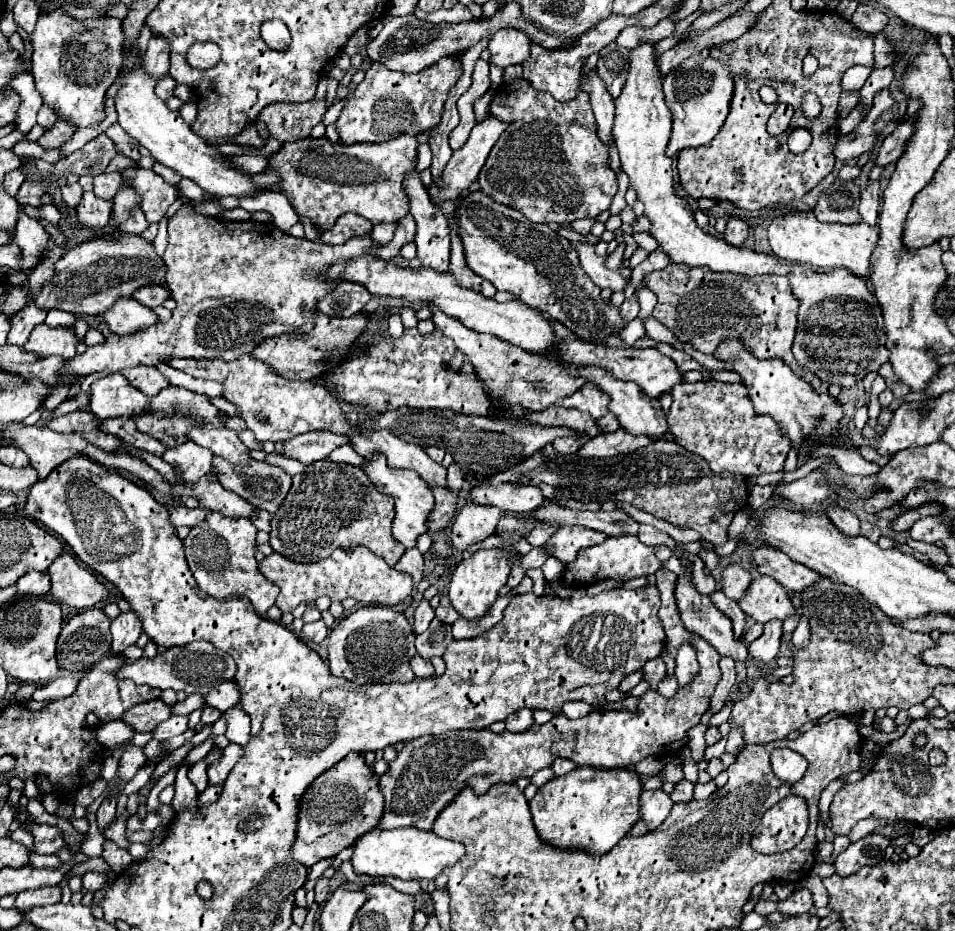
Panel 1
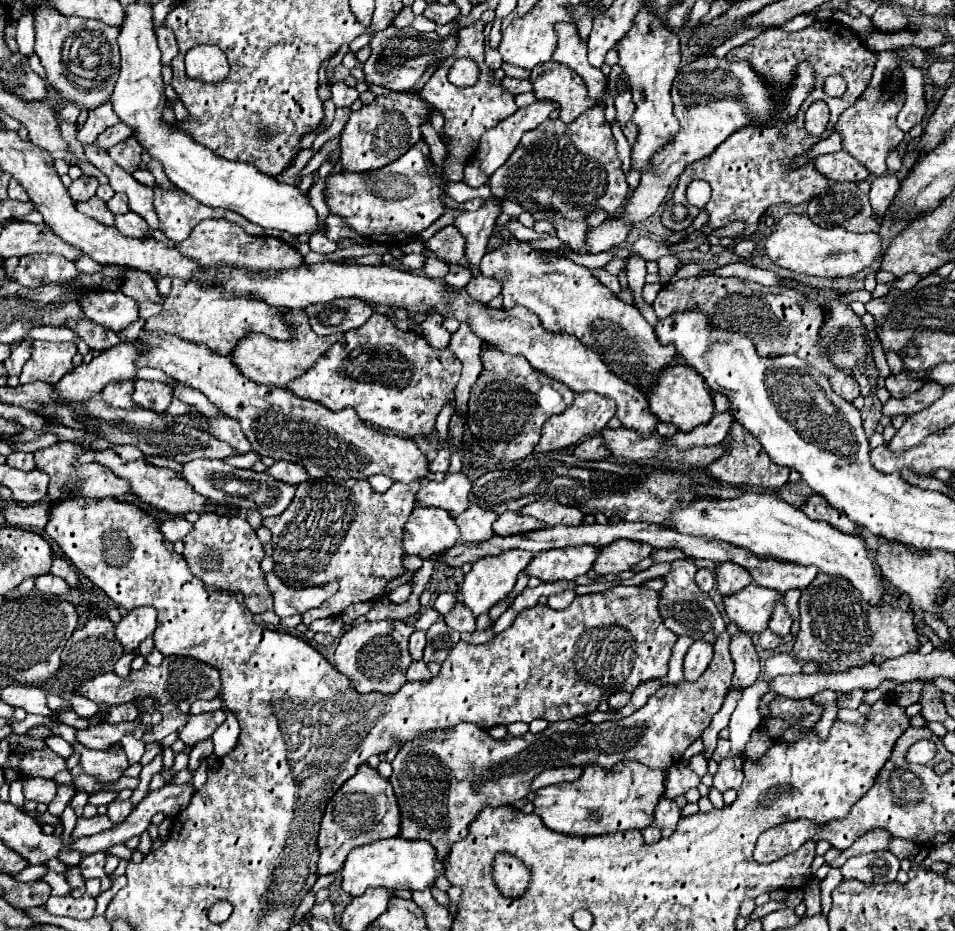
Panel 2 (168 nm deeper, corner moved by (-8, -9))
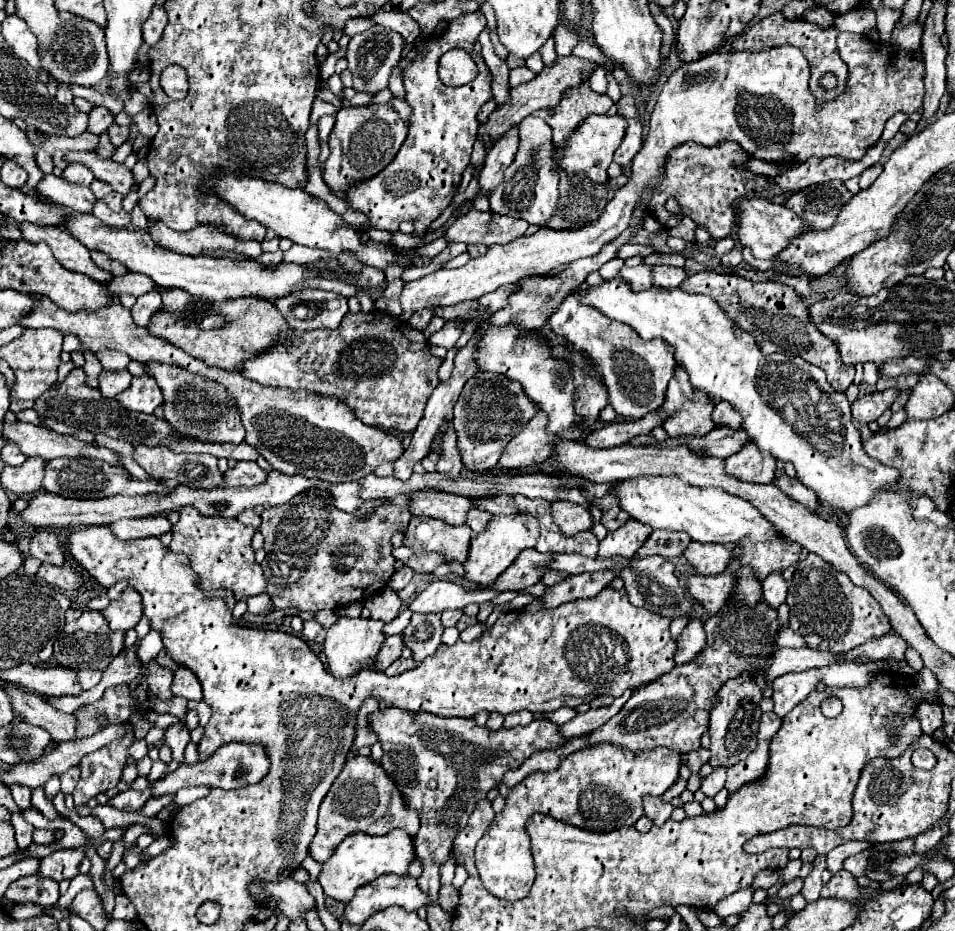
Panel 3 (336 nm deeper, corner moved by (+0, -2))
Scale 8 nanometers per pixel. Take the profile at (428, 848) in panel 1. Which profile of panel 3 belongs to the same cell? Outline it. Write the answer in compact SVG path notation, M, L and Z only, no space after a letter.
M392 829L388 835L352 833L322 863L318 883L322 885L322 889L328 897L348 903L354 899L358 887L372 883L376 877L380 877L384 873L404 875L408 871L408 865L412 863L412 859L414 859L414 847L412 847L412 839L408 837L406 831Z

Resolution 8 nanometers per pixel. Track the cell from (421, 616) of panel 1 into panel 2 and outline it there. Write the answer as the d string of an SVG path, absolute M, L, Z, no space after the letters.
M414 630L410 636L410 654L414 660L422 658L424 646L426 646L426 630Z

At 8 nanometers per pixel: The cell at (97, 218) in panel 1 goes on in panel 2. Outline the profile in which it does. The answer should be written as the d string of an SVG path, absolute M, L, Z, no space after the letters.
M96 196L90 198L88 202L76 204L76 208L78 208L82 214L86 214L86 216L90 216L90 218L94 218L94 220L106 224L106 226L114 226L114 214L108 210L106 202L100 200L100 198L96 198Z

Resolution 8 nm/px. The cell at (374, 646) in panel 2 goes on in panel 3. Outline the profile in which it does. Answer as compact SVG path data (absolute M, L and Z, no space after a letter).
M340 617L328 631L326 631L326 641L324 641L324 653L328 659L328 669L334 677L352 677L354 673L362 671L362 669L370 669L374 663L376 653L380 651L382 643L384 643L384 635L382 635L382 621L376 619L348 619L348 617Z

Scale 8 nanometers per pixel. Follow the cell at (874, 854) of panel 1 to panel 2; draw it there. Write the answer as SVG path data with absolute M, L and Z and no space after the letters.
M870 852L846 860L846 864L840 870L846 880L880 882L880 880L894 880L898 868L900 860L892 852Z

